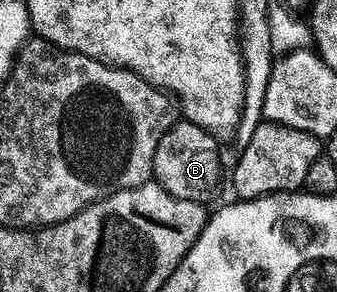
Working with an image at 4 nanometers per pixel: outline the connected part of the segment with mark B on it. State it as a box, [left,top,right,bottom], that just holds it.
[153,124,221,205]

